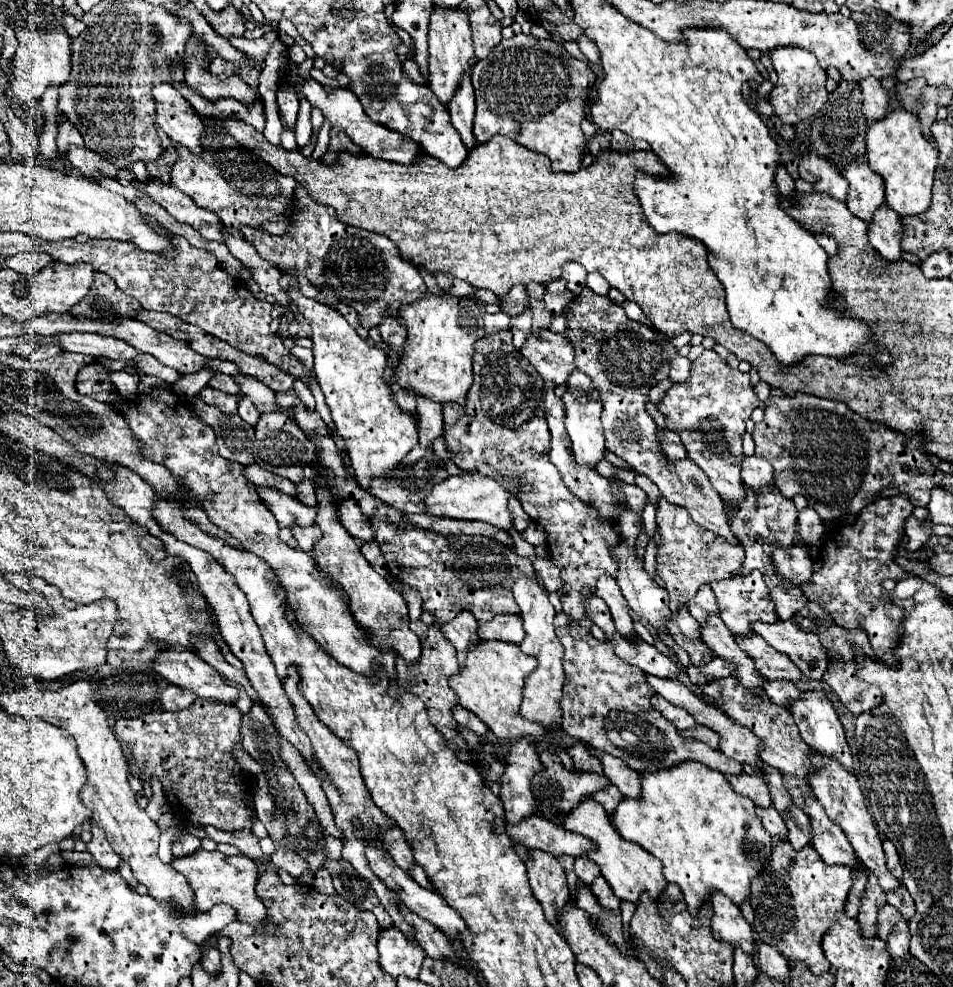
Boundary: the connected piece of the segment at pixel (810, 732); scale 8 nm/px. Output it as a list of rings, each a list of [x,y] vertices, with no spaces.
[[[811,691],[811,693],[803,693],[803,699],[801,701],[795,701],[793,707],[791,707],[791,713],[795,717],[795,723],[801,731],[801,737],[803,741],[813,749],[817,751],[821,757],[825,759],[833,759],[837,763],[841,763],[847,771],[853,771],[853,755],[851,755],[851,749],[845,741],[845,733],[843,733],[843,727],[837,719],[837,713],[831,705],[831,701],[823,695],[823,693],[817,693],[817,691]]]

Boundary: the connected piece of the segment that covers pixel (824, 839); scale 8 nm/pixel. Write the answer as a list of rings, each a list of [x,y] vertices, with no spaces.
[[[807,797],[807,809],[809,809],[809,819],[815,831],[813,847],[815,851],[827,861],[827,863],[839,863],[847,865],[851,869],[859,869],[859,859],[847,841],[847,835],[839,825],[835,825],[823,811],[821,803],[815,797]]]

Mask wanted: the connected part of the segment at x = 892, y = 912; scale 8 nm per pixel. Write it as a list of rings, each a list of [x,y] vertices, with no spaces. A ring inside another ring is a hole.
[[[891,905],[883,907],[883,909],[879,911],[879,931],[877,931],[877,935],[879,935],[883,941],[887,941],[893,925],[895,925],[899,919],[901,919],[901,913],[899,913],[895,907],[891,907]]]

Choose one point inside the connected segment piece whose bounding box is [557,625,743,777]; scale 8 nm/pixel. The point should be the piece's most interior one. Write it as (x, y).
(605, 703)

